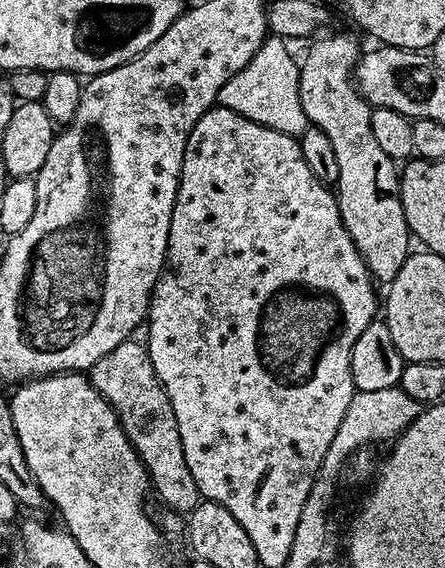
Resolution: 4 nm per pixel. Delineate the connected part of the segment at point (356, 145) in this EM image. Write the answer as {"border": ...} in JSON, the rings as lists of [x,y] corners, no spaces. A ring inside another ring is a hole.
{"border":[[[343,32],[326,36],[316,39],[307,57],[302,57],[299,70],[301,110],[305,110],[308,125],[323,130],[333,146],[340,175],[337,199],[345,230],[349,230],[349,238],[353,238],[353,246],[357,246],[372,277],[380,285],[387,286],[413,248],[411,227],[407,225],[399,197],[401,172],[396,161],[391,160],[373,139],[372,107],[359,93],[353,79],[361,47]]]}

